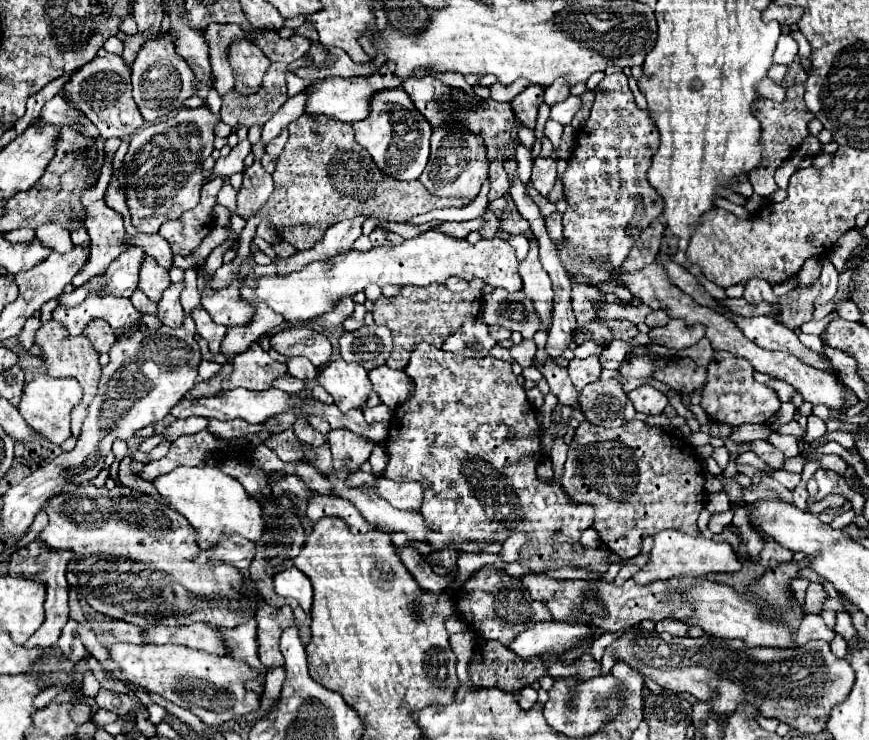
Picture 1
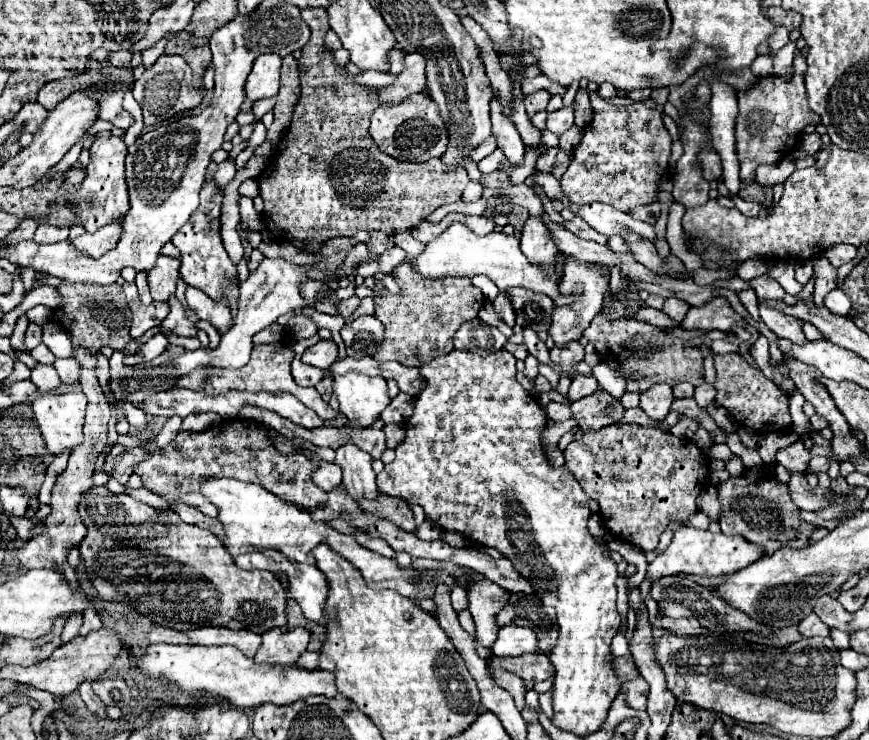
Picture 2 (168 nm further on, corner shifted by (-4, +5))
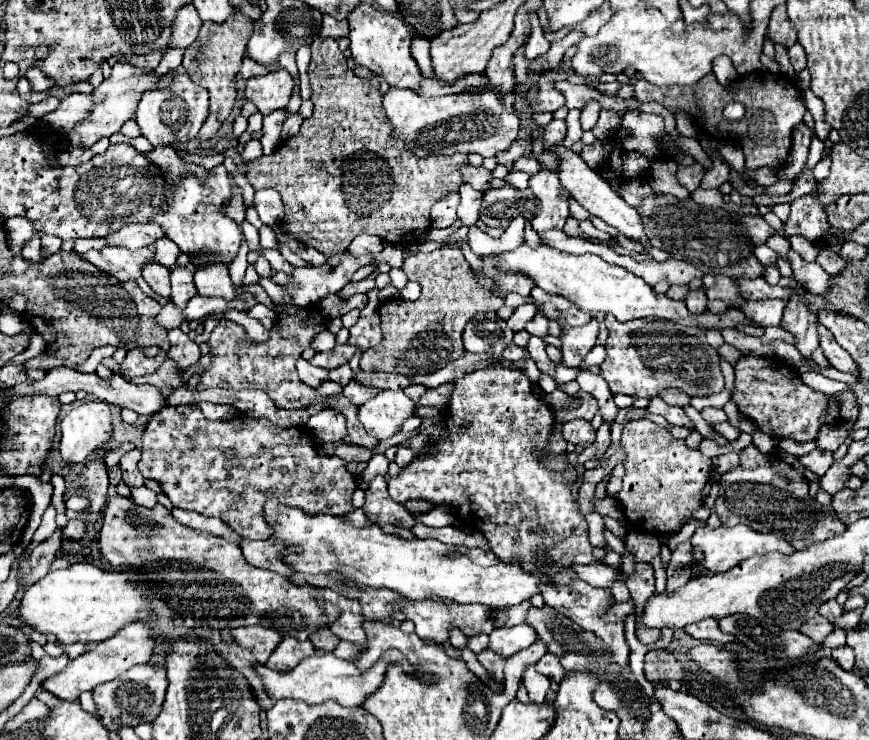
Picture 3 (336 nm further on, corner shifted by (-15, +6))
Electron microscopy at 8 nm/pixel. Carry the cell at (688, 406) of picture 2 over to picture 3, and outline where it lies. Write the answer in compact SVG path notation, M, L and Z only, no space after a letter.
M725 421L725 423L719 423L719 425L715 425L713 427L717 433L721 433L727 441L735 441L739 435L741 435L741 431L735 431L735 427L729 423L729 421Z

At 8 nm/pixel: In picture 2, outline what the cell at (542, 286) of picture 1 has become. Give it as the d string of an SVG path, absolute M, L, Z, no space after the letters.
M538 218L526 220L526 224L522 228L520 248L530 262L536 262L542 268L548 268L548 264L554 260L554 256L558 252L556 244L552 242L552 238L548 234L546 224Z

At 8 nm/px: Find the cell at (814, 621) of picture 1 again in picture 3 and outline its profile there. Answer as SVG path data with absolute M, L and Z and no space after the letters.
M815 615L815 619L809 619L807 623L803 623L799 627L799 631L803 631L815 643L823 643L823 639L833 631L833 627L831 627L831 623L827 619L823 619L821 615Z

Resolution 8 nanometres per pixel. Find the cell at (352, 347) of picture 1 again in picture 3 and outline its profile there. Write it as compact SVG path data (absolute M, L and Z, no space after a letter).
M371 291L367 293L369 295L369 303L367 307L361 311L361 317L359 321L349 329L351 335L349 335L349 343L355 345L359 351L367 351L375 345L381 343L383 335L381 335L381 321L379 321L379 315L377 315L377 309L379 309L379 299L377 299L377 291Z

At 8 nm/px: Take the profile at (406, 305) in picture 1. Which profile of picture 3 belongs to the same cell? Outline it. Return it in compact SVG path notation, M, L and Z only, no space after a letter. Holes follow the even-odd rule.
M445 245L431 253L417 253L405 259L403 271L411 281L423 287L417 301L385 301L379 307L383 341L361 355L363 371L385 371L401 375L419 375L437 371L465 353L461 333L467 321L477 313L495 313L503 299L479 287L459 245ZM439 325L447 337L439 337Z

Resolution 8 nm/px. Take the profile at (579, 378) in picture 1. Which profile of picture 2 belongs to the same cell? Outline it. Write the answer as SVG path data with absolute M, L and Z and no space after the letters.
M578 372L578 374L574 374L574 378L572 378L572 386L570 386L570 392L568 392L568 400L570 400L570 402L580 400L580 398L592 394L596 388L598 388L598 382L596 382L596 378L594 378L592 374L586 376L586 374L580 374L580 372Z

